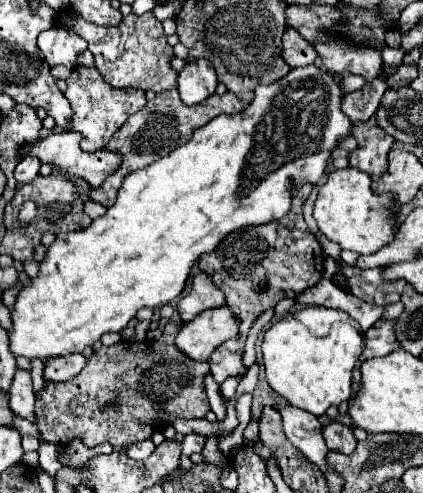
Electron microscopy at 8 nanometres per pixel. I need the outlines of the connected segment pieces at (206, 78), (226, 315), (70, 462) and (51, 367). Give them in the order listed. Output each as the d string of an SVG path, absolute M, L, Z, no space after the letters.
M203 58L185 64L185 68L179 72L179 78L177 78L181 100L187 106L203 102L207 96L215 92L215 86L217 86L217 76L215 76L213 64Z
M221 306L217 310L201 312L201 316L181 324L175 346L191 360L205 362L219 344L233 336L237 336L237 320L233 320L229 308Z
M73 440L73 444L69 446L63 446L61 450L61 464L63 466L73 466L73 468L81 468L89 458L93 458L97 454L97 450L89 450L85 448L79 440Z
M69 354L69 356L59 356L53 360L45 360L43 368L43 378L45 382L61 382L77 376L81 372L81 366L85 366L85 356L83 354Z

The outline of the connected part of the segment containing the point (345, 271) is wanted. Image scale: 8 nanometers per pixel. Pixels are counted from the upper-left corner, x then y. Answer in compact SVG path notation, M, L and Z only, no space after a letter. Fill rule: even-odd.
M327 256L325 258L325 270L323 276L327 280L333 280L333 276L341 272L347 278L347 292L351 292L353 296L371 302L371 304L379 304L379 306L387 306L393 302L399 302L405 282L397 280L397 282L385 282L381 268L373 268L373 270L361 270L357 266L349 266L345 262L337 262L335 258Z

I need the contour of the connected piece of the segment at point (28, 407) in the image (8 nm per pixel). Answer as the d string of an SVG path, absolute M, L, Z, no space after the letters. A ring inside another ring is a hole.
M17 370L11 390L9 390L9 406L13 410L15 416L25 418L29 422L33 422L33 400L35 400L35 392L33 392L33 384L31 384L31 374L25 370Z

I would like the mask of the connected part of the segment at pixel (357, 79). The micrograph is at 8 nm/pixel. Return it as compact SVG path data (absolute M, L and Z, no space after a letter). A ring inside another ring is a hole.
M349 74L340 81L340 86L346 94L361 89L366 84L365 79L359 75Z

